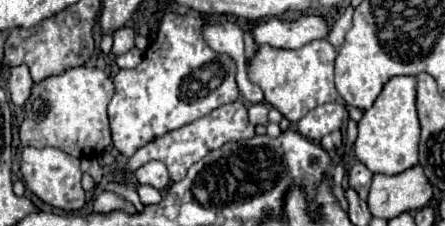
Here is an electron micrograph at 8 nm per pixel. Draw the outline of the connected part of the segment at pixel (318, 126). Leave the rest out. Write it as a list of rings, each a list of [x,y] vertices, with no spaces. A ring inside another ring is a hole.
[[[338,102],[322,104],[314,110],[310,110],[300,122],[298,122],[298,132],[306,136],[312,142],[320,142],[322,136],[340,130],[346,120],[346,106]]]

